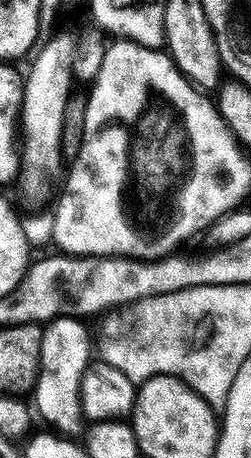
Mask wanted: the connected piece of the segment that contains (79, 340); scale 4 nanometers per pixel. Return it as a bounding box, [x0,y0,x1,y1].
[34,317,92,437]

